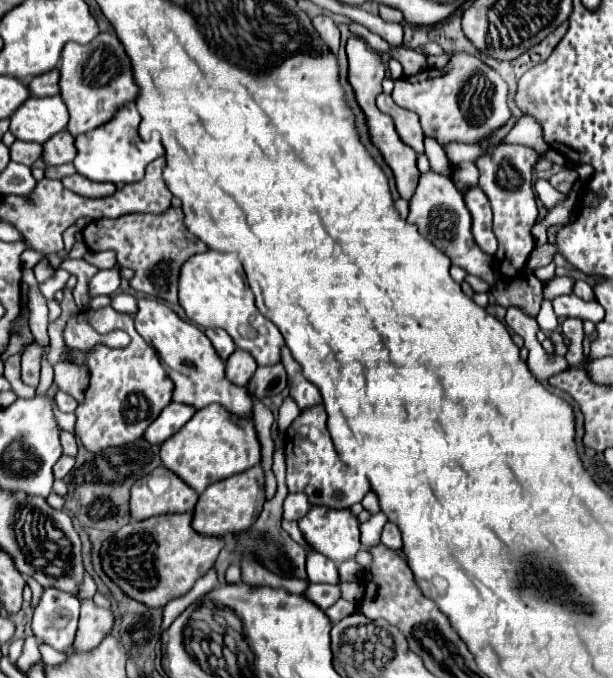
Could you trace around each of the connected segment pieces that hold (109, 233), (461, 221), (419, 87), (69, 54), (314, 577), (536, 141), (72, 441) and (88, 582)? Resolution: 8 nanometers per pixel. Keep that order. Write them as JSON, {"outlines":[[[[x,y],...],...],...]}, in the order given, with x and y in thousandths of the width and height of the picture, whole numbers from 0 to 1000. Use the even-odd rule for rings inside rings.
{"outlines":[[[[277,305],[268,314],[248,317],[248,314],[212,314],[192,323],[157,323],[147,326],[137,341],[137,358],[147,370],[186,370],[189,385],[196,394],[209,394],[219,400],[219,409],[212,412],[212,423],[225,432],[251,435],[258,441],[268,441],[281,450],[290,447],[290,406],[300,385],[320,373],[339,370],[339,364],[316,350],[297,329],[300,314],[297,308]]],[[[701,252],[685,261],[682,279],[679,279],[675,291],[669,294],[666,326],[682,332],[685,344],[737,382],[737,391],[747,391],[747,394],[760,397],[767,406],[780,406],[790,414],[806,417],[803,382],[790,370],[783,370],[783,364],[777,364],[777,355],[767,341],[770,338],[767,323],[770,320],[767,320],[767,311],[760,302],[728,302],[728,261],[724,258]]],[[[741,78],[734,90],[728,93],[724,102],[692,102],[682,111],[656,114],[646,119],[639,146],[659,158],[675,164],[685,173],[688,190],[695,199],[711,202],[718,214],[728,214],[734,208],[750,208],[750,211],[786,211],[803,199],[806,190],[822,184],[832,176],[832,161],[829,161],[829,125],[816,114],[812,105],[786,93],[786,87],[763,81],[763,78]]],[[[163,49],[150,63],[127,66],[111,63],[98,90],[98,140],[114,164],[111,193],[124,202],[176,181],[189,164],[215,152],[225,140],[225,128],[215,114],[212,87],[202,78],[199,63],[183,49]]],[[[512,813],[502,816],[499,842],[502,842],[506,860],[538,860],[538,863],[548,863],[555,857],[551,833],[545,827],[538,827],[535,822],[529,822],[522,816],[512,816]]],[[[852,170],[848,178],[835,187],[835,193],[817,206],[817,211],[861,214],[871,217],[874,226],[881,229],[891,229],[897,220],[881,193],[881,181],[874,181],[874,176],[868,176],[865,170]]],[[[101,634],[98,640],[98,653],[101,656],[103,668],[119,673],[126,671],[126,652],[121,642]]],[[[139,847],[134,863],[131,863],[131,872],[127,883],[150,883],[158,873],[158,864],[145,847]]]]}

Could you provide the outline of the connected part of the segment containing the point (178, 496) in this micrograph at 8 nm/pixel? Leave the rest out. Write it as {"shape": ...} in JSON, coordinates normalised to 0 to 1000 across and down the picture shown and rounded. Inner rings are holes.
{"shape":[[[258,689],[215,718],[212,760],[225,768],[264,760],[313,754],[323,739],[323,727],[313,724],[294,704],[271,689]]]}

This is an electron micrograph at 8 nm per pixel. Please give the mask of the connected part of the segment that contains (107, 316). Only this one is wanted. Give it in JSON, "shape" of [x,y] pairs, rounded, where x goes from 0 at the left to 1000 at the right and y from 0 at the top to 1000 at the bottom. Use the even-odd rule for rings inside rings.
{"shape":[[[170,453],[144,465],[150,482],[173,494],[186,485],[199,485],[212,494],[209,515],[179,515],[173,509],[157,509],[147,521],[117,518],[121,535],[140,535],[147,541],[147,568],[140,574],[137,594],[124,603],[124,645],[144,665],[166,665],[173,659],[202,656],[222,650],[235,642],[241,627],[261,612],[261,606],[281,591],[284,565],[274,559],[254,518],[225,494],[219,485],[219,468]]]}

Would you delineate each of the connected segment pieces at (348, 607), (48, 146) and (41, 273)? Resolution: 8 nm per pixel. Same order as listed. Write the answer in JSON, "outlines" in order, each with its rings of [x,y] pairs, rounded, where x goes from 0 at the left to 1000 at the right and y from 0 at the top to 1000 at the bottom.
{"outlines":[[[[551,883],[538,898],[532,898],[529,904],[532,904],[532,910],[542,916],[542,919],[548,919],[548,916],[555,916],[555,913],[561,913],[564,907],[571,907],[577,901],[577,889],[568,889],[564,883]]],[[[104,190],[72,211],[69,235],[75,243],[104,243],[124,232],[121,202]]],[[[72,379],[65,388],[55,394],[55,404],[62,417],[73,416],[82,409],[82,400],[90,398],[78,386],[77,379]]]]}

